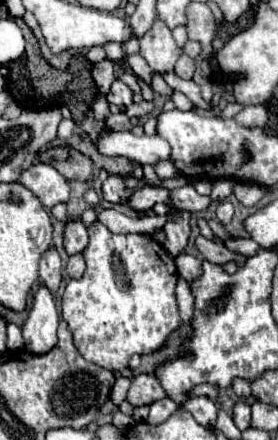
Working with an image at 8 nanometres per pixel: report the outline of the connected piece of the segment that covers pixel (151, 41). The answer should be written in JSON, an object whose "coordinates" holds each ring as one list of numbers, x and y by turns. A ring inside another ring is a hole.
{"coordinates":[[155,19,155,25,139,39,141,43,141,57,149,63,149,67,157,73,173,71,181,49,177,47,171,29,161,21]]}

